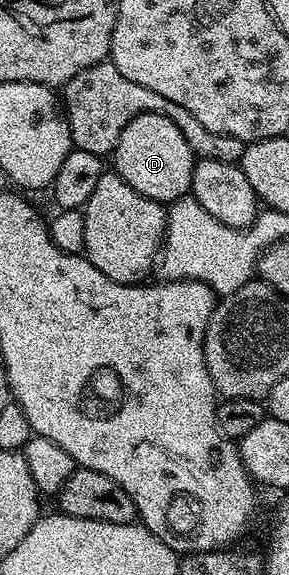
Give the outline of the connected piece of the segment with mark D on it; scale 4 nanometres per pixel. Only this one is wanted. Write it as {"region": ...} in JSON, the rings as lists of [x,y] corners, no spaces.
{"region":[[[144,112],[131,118],[131,122],[127,122],[127,126],[123,126],[123,134],[119,134],[119,142],[113,147],[111,153],[112,167],[123,178],[123,182],[127,182],[132,188],[139,190],[139,194],[157,200],[166,206],[172,204],[174,200],[190,195],[194,163],[195,157],[187,138],[183,138],[183,130],[179,130],[179,126],[175,126],[175,122],[171,122],[171,118],[154,112]]]}

